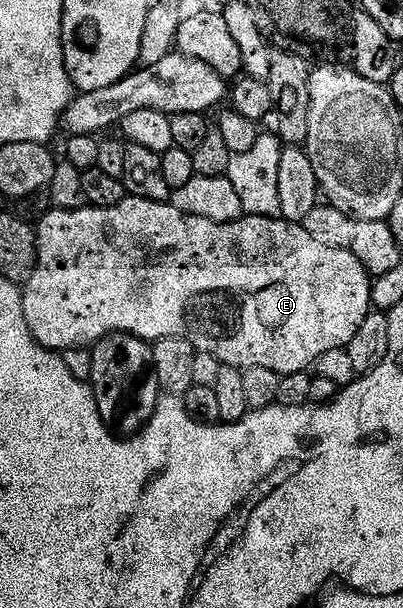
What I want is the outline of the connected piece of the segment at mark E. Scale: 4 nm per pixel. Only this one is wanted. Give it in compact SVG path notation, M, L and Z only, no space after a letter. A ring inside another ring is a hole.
M126 196L123 203L110 209L50 209L35 225L37 231L37 266L31 279L24 282L23 311L31 335L45 349L64 351L67 349L89 349L108 337L111 333L129 333L132 337L142 337L144 341L156 343L172 337L184 337L199 353L215 355L222 365L230 365L239 370L251 367L268 367L282 375L304 373L316 366L319 355L327 351L346 348L355 331L363 327L363 319L371 312L371 291L373 286L369 272L355 259L350 249L323 247L323 243L307 235L304 224L286 221L281 217L250 217L242 215L231 223L211 223L211 219L199 219L199 215L187 215L171 203L148 201Z

